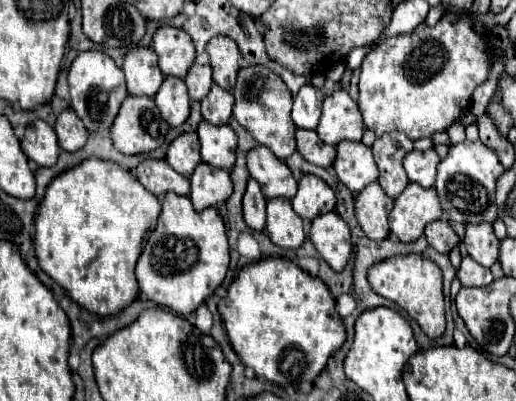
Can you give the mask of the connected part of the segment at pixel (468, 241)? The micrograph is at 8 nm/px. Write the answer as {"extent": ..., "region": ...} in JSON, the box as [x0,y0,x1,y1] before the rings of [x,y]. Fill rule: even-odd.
{"extent":[464,223,498,267],"region":[[[490,223],[468,225],[464,235],[464,245],[468,255],[482,267],[492,267],[494,261],[498,259],[498,239]]]}

